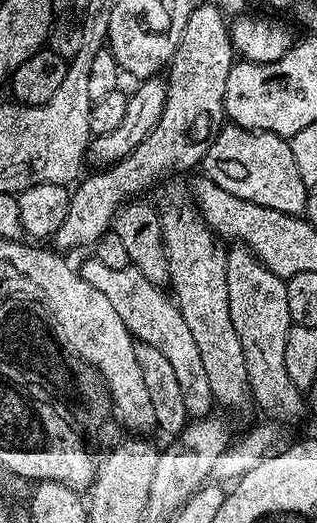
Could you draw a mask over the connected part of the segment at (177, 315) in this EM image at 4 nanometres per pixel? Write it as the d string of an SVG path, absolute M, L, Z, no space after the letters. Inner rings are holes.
M89 258L85 265L80 265L79 271L84 280L91 282L91 286L95 286L95 290L100 290L111 302L111 306L115 306L119 318L123 318L123 326L127 326L134 341L155 346L155 350L159 350L159 354L163 354L163 358L167 358L167 362L171 362L171 366L175 370L175 382L179 382L179 390L183 394L186 417L204 418L210 415L215 408L211 385L207 383L207 373L199 355L199 346L195 346L195 337L191 335L187 322L183 322L183 314L177 309L176 303L166 293L165 297L158 285L143 278L141 271L132 266L112 268L111 266L103 266L103 262L99 262L96 258Z

